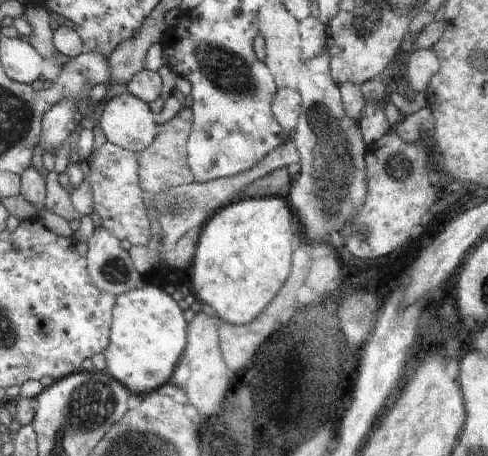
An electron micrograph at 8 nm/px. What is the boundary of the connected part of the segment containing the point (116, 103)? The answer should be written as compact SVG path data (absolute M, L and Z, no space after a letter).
M132 93L108 99L100 123L108 141L138 153L154 144L160 127L148 103Z

